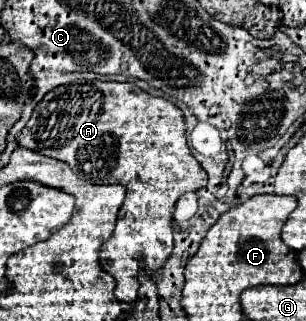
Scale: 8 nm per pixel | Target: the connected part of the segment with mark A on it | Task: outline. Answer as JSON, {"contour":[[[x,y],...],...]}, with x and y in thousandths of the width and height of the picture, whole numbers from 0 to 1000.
{"contour":[[[258,249],[258,255],[239,255],[225,268],[193,268],[167,287],[154,287],[141,299],[141,312],[114,330],[108,343],[108,361],[95,368],[88,393],[69,405],[69,417],[56,424],[56,442],[62,455],[88,461],[88,467],[108,467],[108,474],[134,474],[160,492],[180,492],[180,498],[199,498],[212,511],[232,517],[232,530],[258,548],[258,555],[278,555],[291,561],[297,573],[395,573],[415,586],[415,604],[408,604],[408,629],[395,642],[395,660],[382,673],[382,704],[363,729],[363,748],[350,748],[337,766],[330,766],[330,785],[324,785],[324,822],[343,847],[356,847],[376,872],[382,872],[382,897],[376,897],[376,928],[395,935],[395,941],[441,941],[448,928],[448,903],[454,903],[454,835],[461,822],[474,822],[493,847],[520,841],[526,822],[552,804],[559,779],[565,779],[565,710],[559,710],[559,692],[565,692],[565,642],[572,629],[585,623],[585,611],[598,611],[605,598],[644,598],[657,586],[670,586],[676,573],[676,536],[650,517],[650,505],[624,486],[624,467],[611,455],[611,436],[605,436],[605,380],[598,380],[598,349],[552,312],[539,305],[513,305],[513,299],[493,299],[480,287],[467,287],[454,268],[441,262],[422,262],[422,255],[350,255],[350,249]]]}

